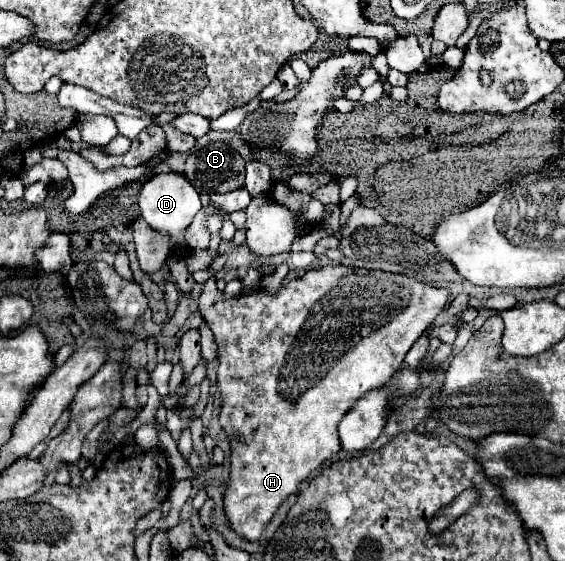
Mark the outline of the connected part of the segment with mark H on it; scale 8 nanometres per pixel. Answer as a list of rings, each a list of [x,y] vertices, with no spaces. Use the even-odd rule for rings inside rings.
[[[326,265],[320,269],[310,269],[302,277],[292,279],[284,283],[276,297],[266,295],[264,291],[256,291],[244,297],[234,299],[222,299],[222,291],[216,287],[216,279],[208,279],[202,285],[200,295],[200,313],[206,319],[208,327],[212,329],[216,343],[218,343],[218,355],[220,355],[220,375],[218,375],[218,389],[222,393],[222,411],[220,411],[220,425],[230,437],[230,483],[224,493],[224,515],[228,519],[228,525],[232,531],[236,531],[240,537],[248,541],[258,541],[262,529],[268,525],[268,521],[274,517],[278,507],[298,491],[298,485],[308,479],[312,473],[316,473],[322,463],[326,463],[330,457],[334,457],[342,447],[338,439],[338,423],[348,413],[348,409],[354,407],[356,399],[360,399],[364,393],[378,389],[386,385],[394,371],[400,369],[408,349],[420,339],[420,335],[428,329],[428,325],[434,323],[438,313],[448,303],[448,289],[436,289],[430,287],[418,279],[402,277],[396,273],[386,271],[362,271],[362,269],[350,269],[342,265]]]

